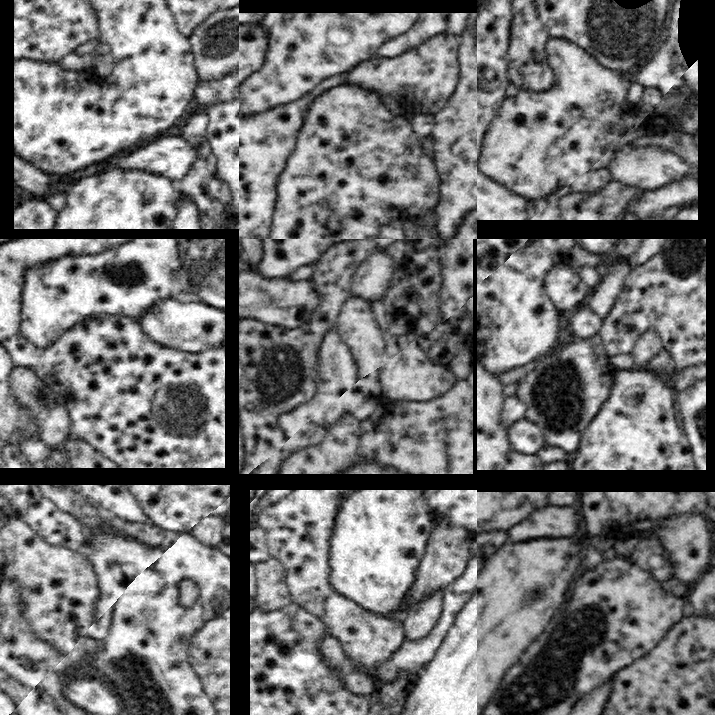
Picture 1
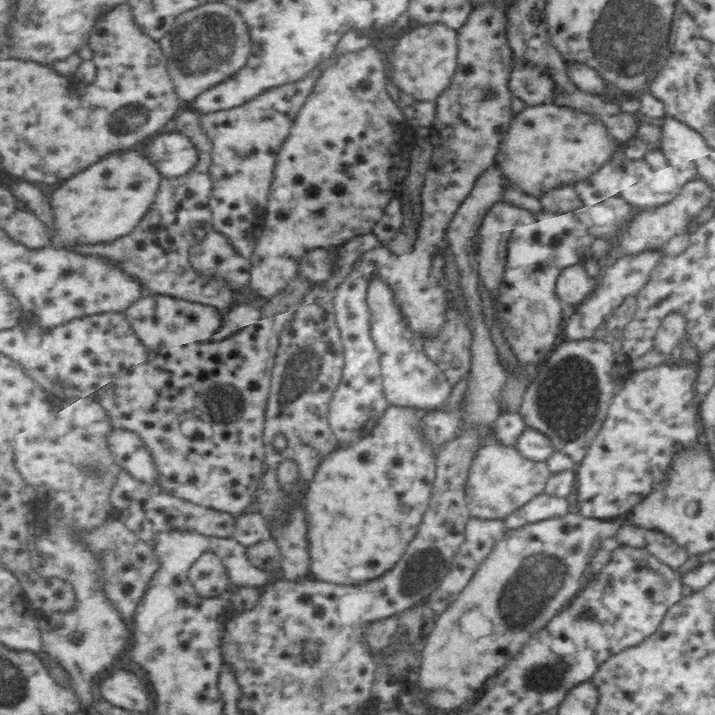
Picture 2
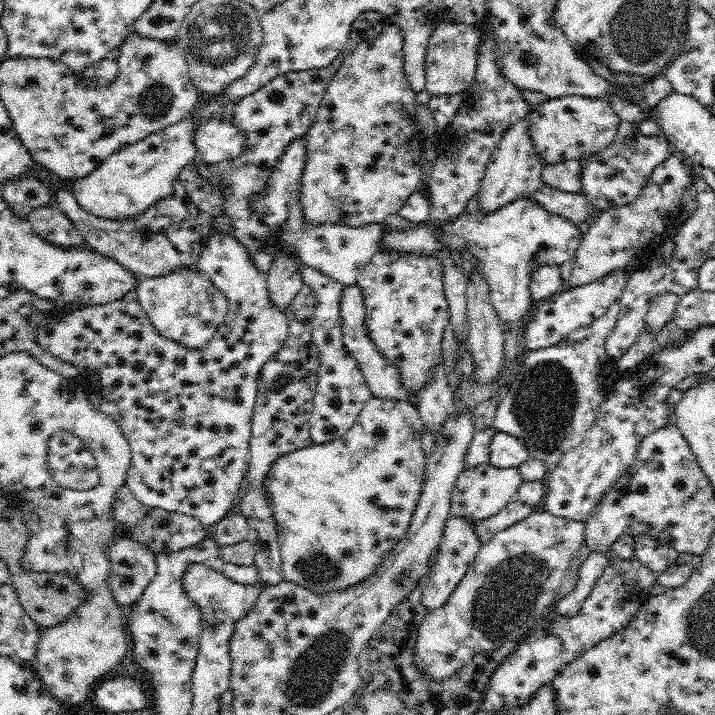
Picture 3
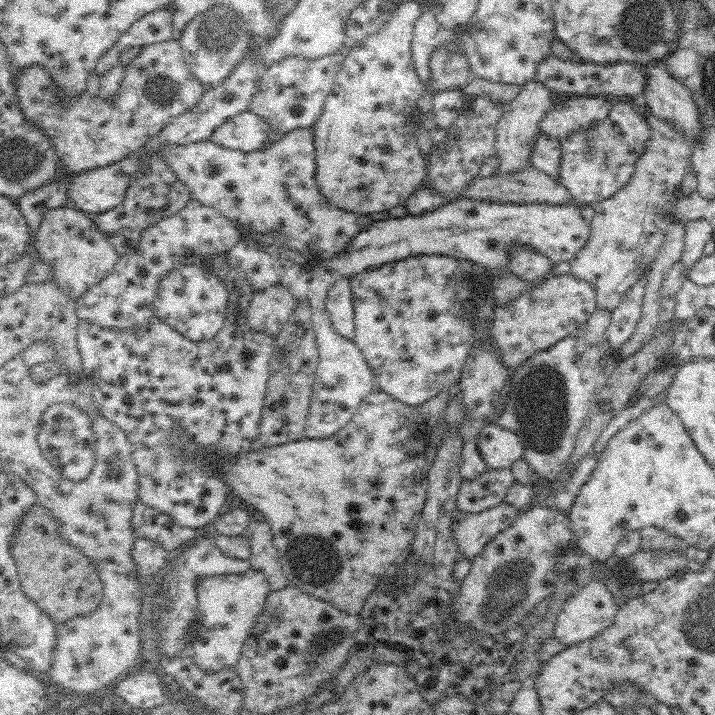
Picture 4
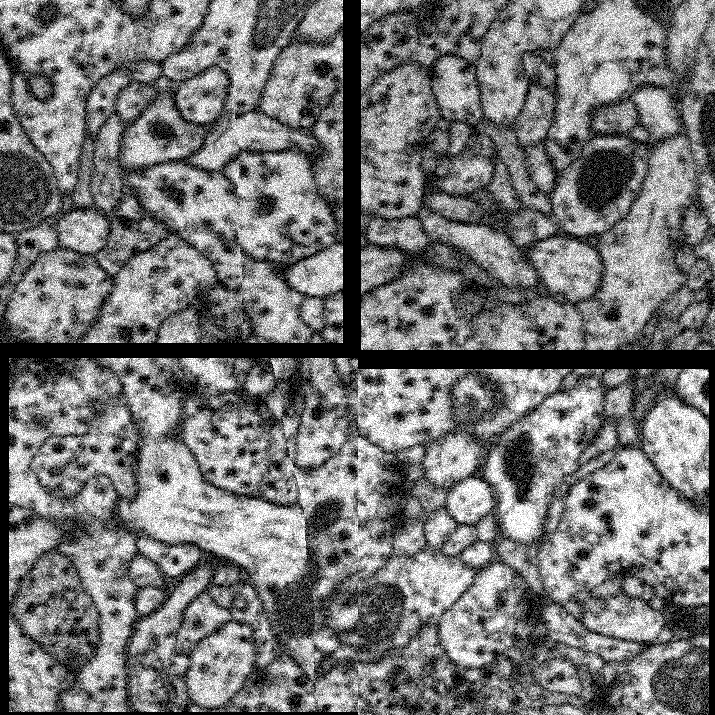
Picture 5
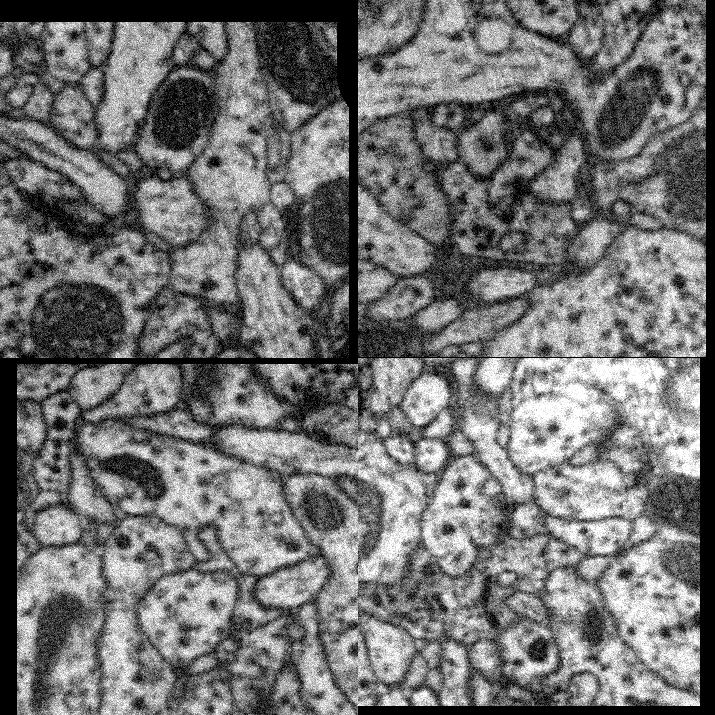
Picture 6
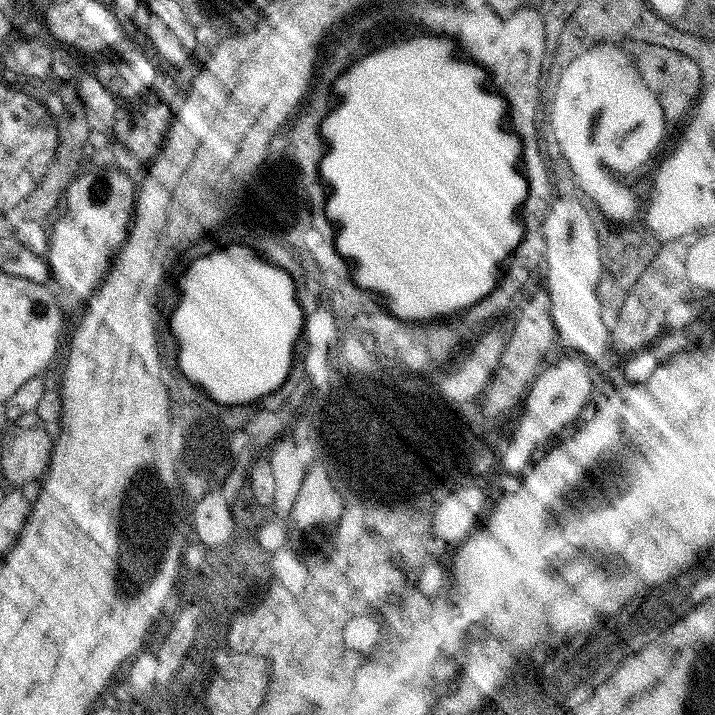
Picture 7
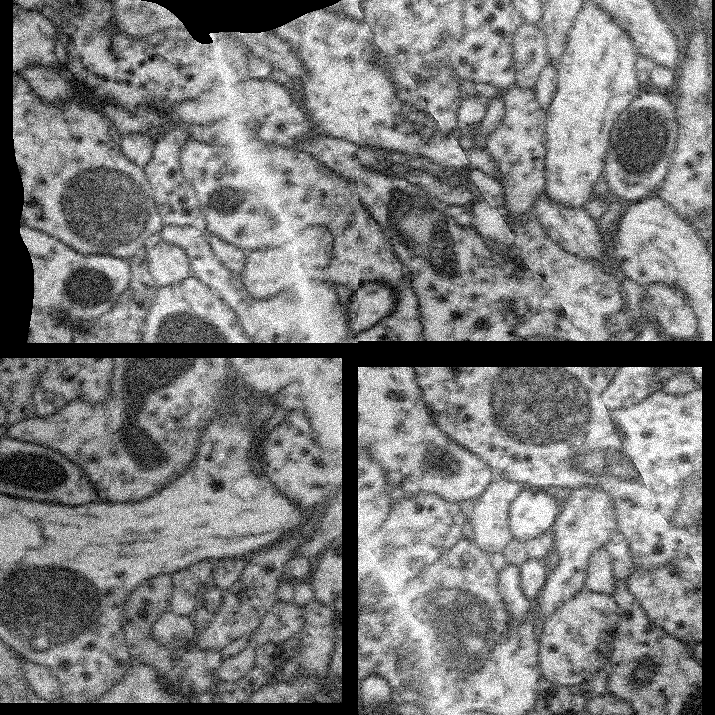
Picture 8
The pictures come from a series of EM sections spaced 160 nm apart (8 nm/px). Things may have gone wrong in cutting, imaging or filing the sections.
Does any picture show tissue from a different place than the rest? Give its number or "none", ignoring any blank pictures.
7

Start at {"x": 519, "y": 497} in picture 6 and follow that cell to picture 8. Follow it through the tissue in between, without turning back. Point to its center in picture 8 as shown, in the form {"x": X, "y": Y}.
{"x": 600, "y": 578}

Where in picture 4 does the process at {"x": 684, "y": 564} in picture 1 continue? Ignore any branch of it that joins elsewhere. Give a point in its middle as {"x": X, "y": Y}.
{"x": 652, "y": 476}

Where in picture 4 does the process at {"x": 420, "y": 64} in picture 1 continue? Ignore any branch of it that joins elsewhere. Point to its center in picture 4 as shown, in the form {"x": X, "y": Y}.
{"x": 450, "y": 70}

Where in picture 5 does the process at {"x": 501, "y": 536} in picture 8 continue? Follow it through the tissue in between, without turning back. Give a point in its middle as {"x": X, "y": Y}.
{"x": 455, "y": 456}

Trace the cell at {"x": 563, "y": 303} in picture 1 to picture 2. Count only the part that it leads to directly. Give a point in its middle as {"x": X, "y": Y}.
{"x": 576, "y": 286}

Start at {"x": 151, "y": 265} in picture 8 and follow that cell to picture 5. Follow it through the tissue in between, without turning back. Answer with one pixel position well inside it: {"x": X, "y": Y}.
{"x": 87, "y": 231}

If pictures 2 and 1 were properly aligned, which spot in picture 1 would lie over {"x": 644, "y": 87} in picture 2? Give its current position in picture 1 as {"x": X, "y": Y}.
{"x": 634, "y": 71}

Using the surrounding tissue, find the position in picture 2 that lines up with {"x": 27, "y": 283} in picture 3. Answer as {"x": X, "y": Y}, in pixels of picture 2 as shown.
{"x": 9, "y": 290}

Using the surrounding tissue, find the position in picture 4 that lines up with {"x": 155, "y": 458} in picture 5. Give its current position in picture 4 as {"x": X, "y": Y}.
{"x": 158, "y": 404}

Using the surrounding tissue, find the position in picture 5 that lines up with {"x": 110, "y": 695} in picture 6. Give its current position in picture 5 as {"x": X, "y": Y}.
{"x": 142, "y": 419}

